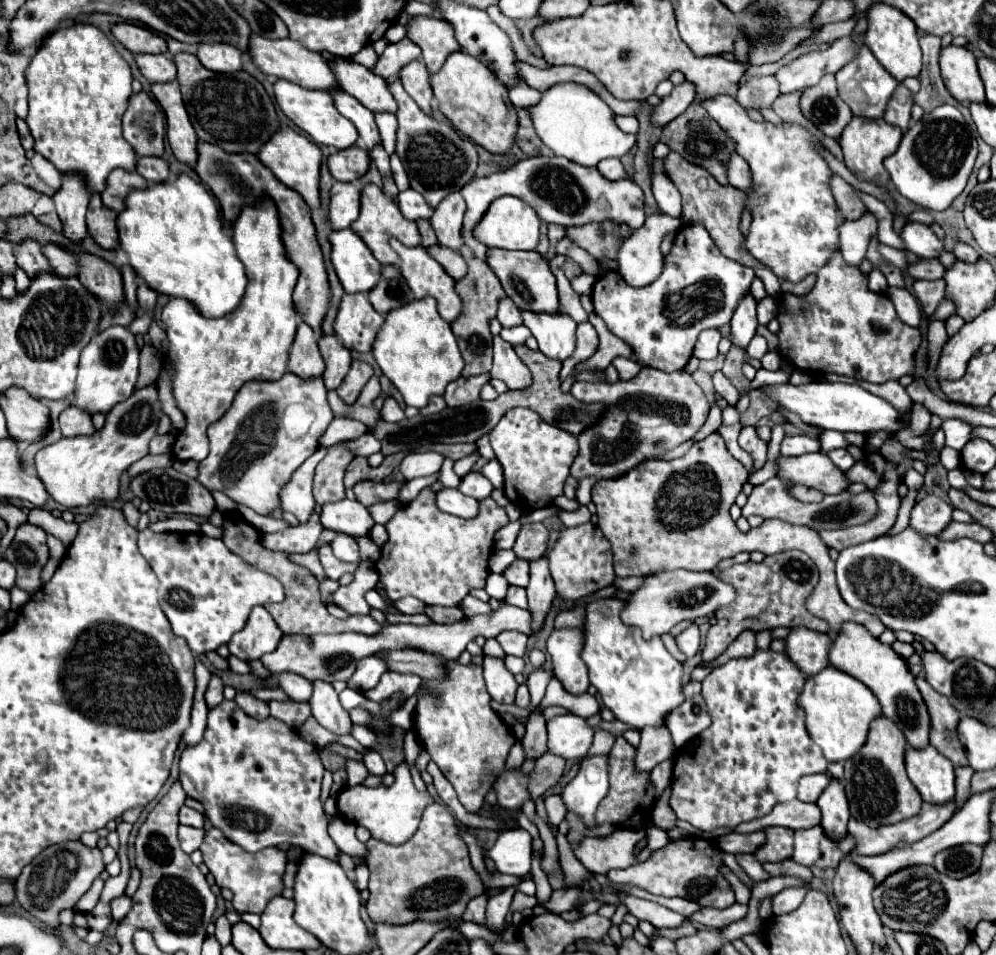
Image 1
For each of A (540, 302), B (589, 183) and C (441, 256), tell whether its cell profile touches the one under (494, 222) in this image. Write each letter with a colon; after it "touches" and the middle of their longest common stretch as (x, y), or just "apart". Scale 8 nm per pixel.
A: touches (510, 249)
B: touches (491, 204)
C: apart

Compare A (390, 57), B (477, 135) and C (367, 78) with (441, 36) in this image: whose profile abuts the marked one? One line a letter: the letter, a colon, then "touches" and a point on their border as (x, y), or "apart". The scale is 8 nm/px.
A: touches (416, 44)
B: touches (445, 61)
C: apart

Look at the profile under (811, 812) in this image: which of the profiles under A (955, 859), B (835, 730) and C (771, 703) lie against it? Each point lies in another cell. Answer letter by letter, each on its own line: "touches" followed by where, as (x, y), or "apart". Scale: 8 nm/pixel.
A: apart
B: apart
C: touches (767, 814)

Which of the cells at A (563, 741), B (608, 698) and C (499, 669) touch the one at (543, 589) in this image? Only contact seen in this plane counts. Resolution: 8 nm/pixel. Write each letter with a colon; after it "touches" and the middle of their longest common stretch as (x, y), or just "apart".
A: apart
B: apart
C: apart

